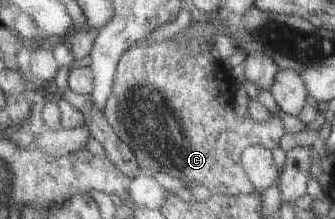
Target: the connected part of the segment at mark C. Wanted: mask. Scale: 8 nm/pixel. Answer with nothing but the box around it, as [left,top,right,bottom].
[104,29,286,196]

